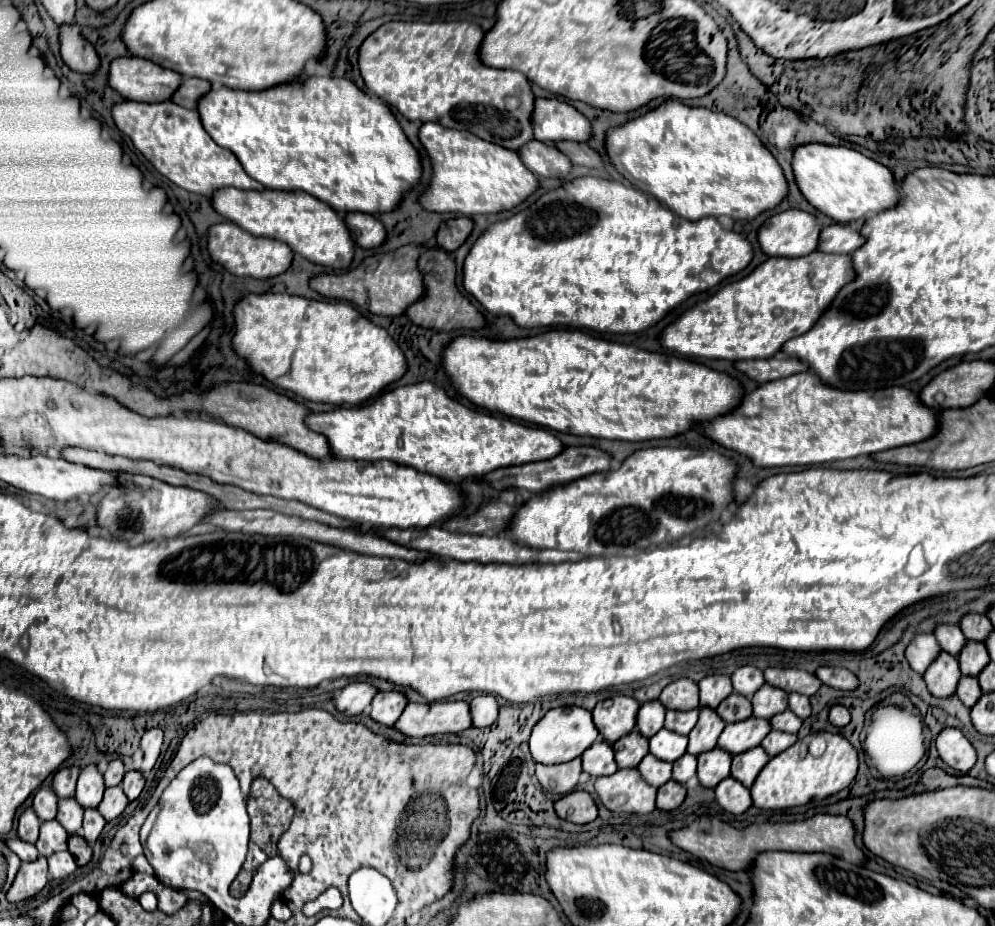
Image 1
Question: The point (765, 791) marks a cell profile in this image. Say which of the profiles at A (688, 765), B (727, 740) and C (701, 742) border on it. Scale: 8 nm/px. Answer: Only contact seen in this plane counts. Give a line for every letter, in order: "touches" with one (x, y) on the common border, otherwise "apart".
A: apart
B: apart
C: apart

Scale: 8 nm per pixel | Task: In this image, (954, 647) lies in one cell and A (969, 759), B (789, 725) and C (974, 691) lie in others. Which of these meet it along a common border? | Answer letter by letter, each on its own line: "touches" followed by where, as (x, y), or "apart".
A: apart
B: apart
C: apart

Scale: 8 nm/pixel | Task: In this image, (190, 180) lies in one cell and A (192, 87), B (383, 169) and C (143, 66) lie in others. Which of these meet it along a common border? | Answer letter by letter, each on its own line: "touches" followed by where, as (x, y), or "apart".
A: touches (181, 106)
B: touches (229, 149)
C: touches (146, 102)

